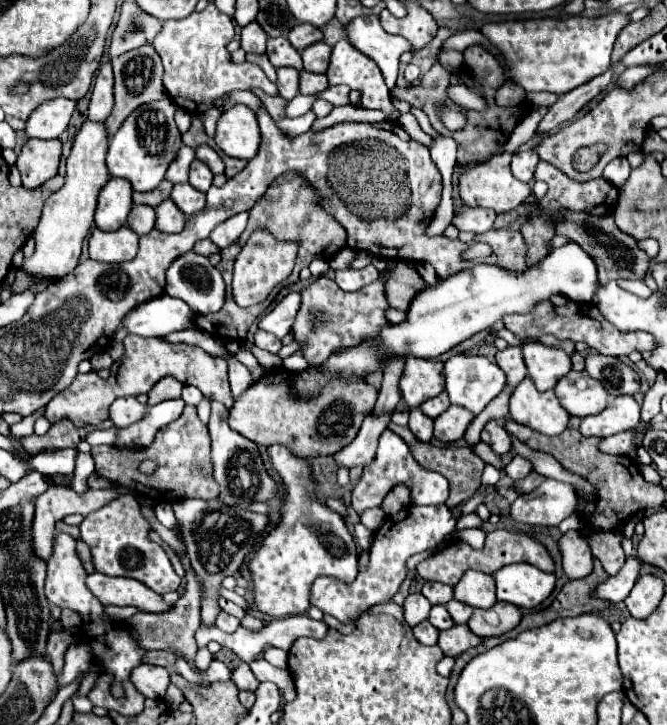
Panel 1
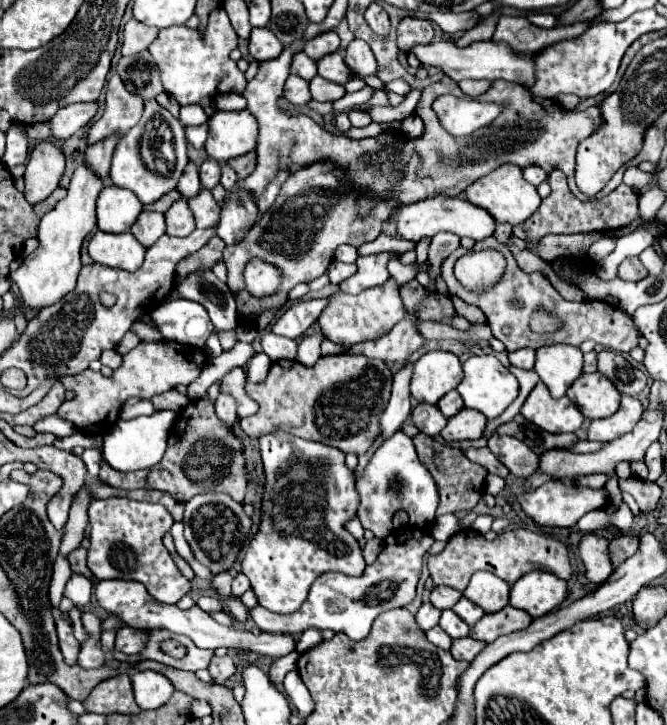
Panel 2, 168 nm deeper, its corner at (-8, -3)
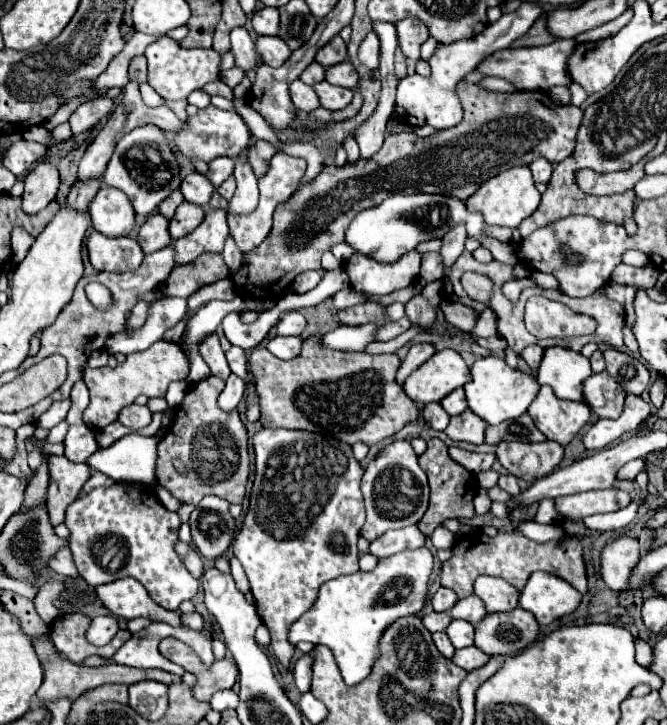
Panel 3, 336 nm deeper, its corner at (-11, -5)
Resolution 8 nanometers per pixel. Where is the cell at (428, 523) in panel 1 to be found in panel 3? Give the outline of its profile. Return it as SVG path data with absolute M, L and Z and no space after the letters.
M416 548L378 560L378 566L372 572L334 578L320 588L316 606L292 624L288 638L292 644L306 640L328 646L344 682L356 686L372 672L372 666L380 656L378 640L384 630L398 618L414 616L424 608L430 572L432 552L428 548Z

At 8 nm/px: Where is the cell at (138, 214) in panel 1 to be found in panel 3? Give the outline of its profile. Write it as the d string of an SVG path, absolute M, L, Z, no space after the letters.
M152 214L148 220L142 224L140 234L138 234L138 244L144 254L158 252L160 248L166 248L172 242L168 234L168 220L162 214Z

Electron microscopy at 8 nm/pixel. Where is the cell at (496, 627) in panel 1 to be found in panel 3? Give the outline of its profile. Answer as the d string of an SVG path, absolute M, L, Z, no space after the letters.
M514 608L502 614L486 614L476 626L476 646L488 656L504 656L528 648L540 636L540 626L532 614Z

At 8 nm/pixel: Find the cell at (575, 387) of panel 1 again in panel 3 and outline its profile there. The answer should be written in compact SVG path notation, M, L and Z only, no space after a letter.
M606 372L592 374L584 382L584 398L600 418L618 418L624 410L626 390Z

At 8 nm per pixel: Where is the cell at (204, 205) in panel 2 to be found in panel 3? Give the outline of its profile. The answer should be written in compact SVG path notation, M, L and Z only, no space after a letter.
M206 210L204 222L190 234L172 240L174 266L194 262L204 252L222 252L228 238L228 224L224 210Z

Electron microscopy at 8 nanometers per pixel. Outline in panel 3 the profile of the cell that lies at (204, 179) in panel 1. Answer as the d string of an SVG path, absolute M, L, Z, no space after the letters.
M214 158L210 162L210 170L208 170L208 180L218 188L226 178L230 178L234 172L234 160L232 158Z

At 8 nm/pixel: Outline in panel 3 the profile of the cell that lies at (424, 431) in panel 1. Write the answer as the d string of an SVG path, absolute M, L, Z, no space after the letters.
M440 402L426 404L424 410L422 410L422 416L434 430L444 430L448 426L448 422L450 422L450 416L446 414L446 410L442 408Z

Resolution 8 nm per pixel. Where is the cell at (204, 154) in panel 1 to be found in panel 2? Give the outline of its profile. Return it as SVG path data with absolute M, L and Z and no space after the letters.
M221 162L221 184L225 190L231 190L237 182L237 174L233 172L233 168L229 168L227 162Z

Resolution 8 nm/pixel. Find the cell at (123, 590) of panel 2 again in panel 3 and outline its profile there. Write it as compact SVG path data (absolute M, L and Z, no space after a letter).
M120 578L110 584L102 584L96 588L102 604L116 618L148 618L154 622L176 624L176 614L158 606L146 592L146 588L134 578Z

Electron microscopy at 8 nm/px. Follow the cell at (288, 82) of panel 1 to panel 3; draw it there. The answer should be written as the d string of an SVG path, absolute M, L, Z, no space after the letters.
M294 80L290 84L290 96L292 96L292 102L298 110L304 110L304 112L312 112L320 106L320 100L314 92L314 88L310 88L308 84L304 84L302 80Z

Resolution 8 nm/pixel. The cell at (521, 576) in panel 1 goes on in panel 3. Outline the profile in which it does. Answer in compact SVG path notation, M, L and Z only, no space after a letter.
M534 572L520 594L520 606L532 612L540 626L550 626L554 620L572 614L580 602L580 592L548 572Z

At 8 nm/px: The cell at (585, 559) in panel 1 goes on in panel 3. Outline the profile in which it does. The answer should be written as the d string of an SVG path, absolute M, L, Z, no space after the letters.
M618 538L602 550L602 578L608 588L624 592L630 586L632 570L640 560L640 544L636 538Z

